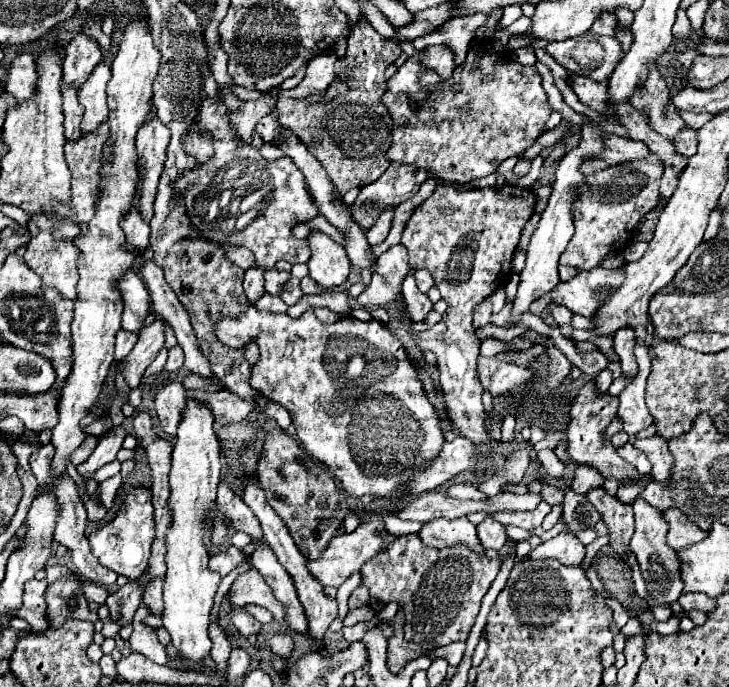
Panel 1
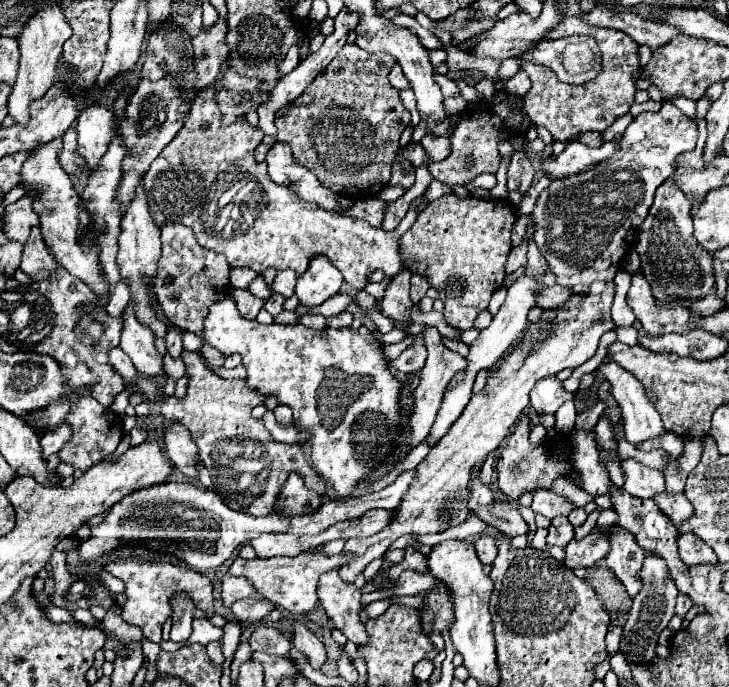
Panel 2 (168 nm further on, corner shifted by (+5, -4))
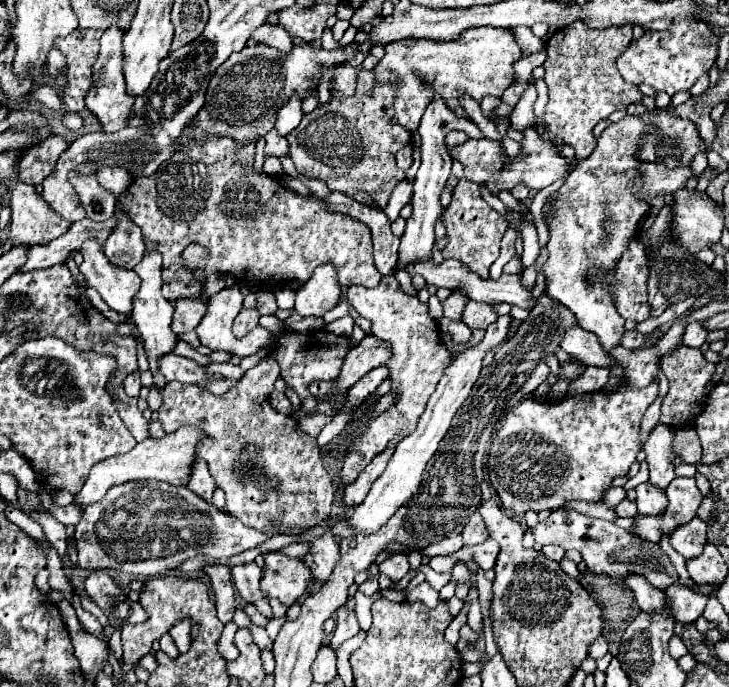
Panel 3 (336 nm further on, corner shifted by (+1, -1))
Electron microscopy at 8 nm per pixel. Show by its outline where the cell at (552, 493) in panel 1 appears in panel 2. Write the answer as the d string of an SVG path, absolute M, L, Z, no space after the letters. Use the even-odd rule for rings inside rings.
M557 516L551 520L549 526L549 536L547 536L547 544L555 544L555 546L565 546L569 540L573 540L573 526L567 520L567 516Z

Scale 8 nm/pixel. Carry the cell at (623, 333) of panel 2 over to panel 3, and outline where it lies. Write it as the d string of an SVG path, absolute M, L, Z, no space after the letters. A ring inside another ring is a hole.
M627 115L619 123L611 123L597 139L595 151L587 159L580 160L571 171L567 183L559 189L555 215L549 215L549 259L543 267L547 295L563 303L573 313L581 329L595 333L605 351L619 345L621 335L625 333L625 319L617 313L611 295L603 289L601 277L613 273L617 259L637 235L639 219L651 207L635 197L635 193L641 189L641 177L635 171L639 165L635 151L641 135L651 131L653 127L645 125L635 115ZM585 277L595 281L593 289L585 287Z

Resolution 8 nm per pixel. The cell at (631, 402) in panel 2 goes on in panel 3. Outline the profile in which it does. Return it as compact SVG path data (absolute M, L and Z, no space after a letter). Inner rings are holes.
M659 423L651 431L651 435L649 435L649 439L647 439L645 447L643 447L643 451L647 453L647 463L649 463L649 473L651 473L649 481L655 487L661 487L663 491L675 479L671 443L673 443L673 429Z

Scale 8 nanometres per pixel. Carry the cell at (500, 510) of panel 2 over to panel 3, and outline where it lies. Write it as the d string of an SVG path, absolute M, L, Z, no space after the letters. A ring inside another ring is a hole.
M553 511L547 517L547 521L539 523L533 529L533 535L539 545L551 543L563 547L563 551L571 551L571 549L579 551L587 569L597 575L609 575L613 579L625 579L625 575L633 575L633 573L645 575L645 579L649 579L649 583L653 583L653 587L661 591L665 591L669 585L677 583L679 579L669 557L657 545L637 539L633 533L617 527L615 523L593 519L577 511Z

